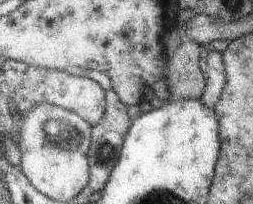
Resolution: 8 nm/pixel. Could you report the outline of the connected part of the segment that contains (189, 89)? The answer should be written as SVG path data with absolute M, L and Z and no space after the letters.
M184 40L183 44L178 47L176 51L168 57L167 63L167 72L169 76L166 77L166 81L171 82L171 84L168 84L171 99L176 97L177 99L185 100L201 100L204 86L206 85L206 79L202 75L199 61L200 57L205 54L204 49L197 43L187 40Z

